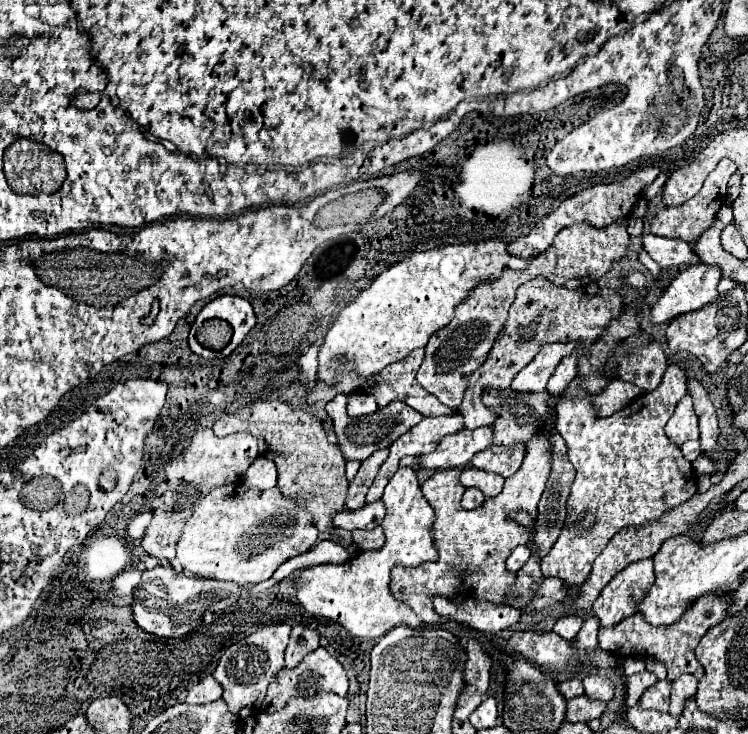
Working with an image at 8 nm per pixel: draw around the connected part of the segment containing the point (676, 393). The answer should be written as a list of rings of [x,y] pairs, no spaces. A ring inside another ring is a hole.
[[[680,362],[670,364],[656,392],[646,392],[638,396],[636,400],[632,400],[632,404],[612,414],[610,418],[596,418],[594,408],[590,404],[592,396],[588,396],[586,392],[580,392],[576,384],[580,384],[580,380],[572,380],[572,384],[568,386],[556,418],[556,428],[568,444],[568,458],[576,470],[576,478],[568,496],[568,504],[566,504],[568,514],[566,514],[566,522],[560,532],[560,538],[546,554],[546,558],[542,558],[542,574],[564,580],[566,588],[580,586],[588,578],[588,572],[592,570],[592,562],[606,548],[606,542],[610,542],[616,532],[620,532],[626,526],[640,526],[640,524],[646,524],[648,520],[656,520],[660,512],[674,508],[696,494],[692,464],[684,460],[680,448],[676,448],[664,434],[664,424],[670,420],[676,404],[686,394],[684,364]]]

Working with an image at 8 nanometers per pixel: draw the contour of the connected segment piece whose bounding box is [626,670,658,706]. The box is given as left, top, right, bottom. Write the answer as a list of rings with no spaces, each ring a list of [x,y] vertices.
[[[642,670],[642,672],[634,674],[634,676],[628,676],[626,678],[626,706],[636,704],[640,700],[642,692],[648,686],[656,684],[656,682],[658,682],[658,678],[652,672],[648,672],[648,670]]]

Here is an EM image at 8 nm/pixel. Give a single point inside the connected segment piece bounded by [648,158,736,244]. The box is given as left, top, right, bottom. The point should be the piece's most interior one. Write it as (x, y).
(681, 222)

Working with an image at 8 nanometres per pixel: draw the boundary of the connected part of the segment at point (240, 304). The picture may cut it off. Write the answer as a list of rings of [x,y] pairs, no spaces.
[[[218,296],[214,298],[212,302],[208,302],[200,314],[198,314],[198,320],[200,318],[222,318],[226,320],[232,330],[234,330],[234,336],[232,336],[232,344],[226,346],[224,350],[220,352],[214,352],[214,358],[224,358],[228,356],[242,340],[244,336],[254,328],[256,324],[256,316],[254,316],[254,310],[252,310],[252,304],[240,296]]]

